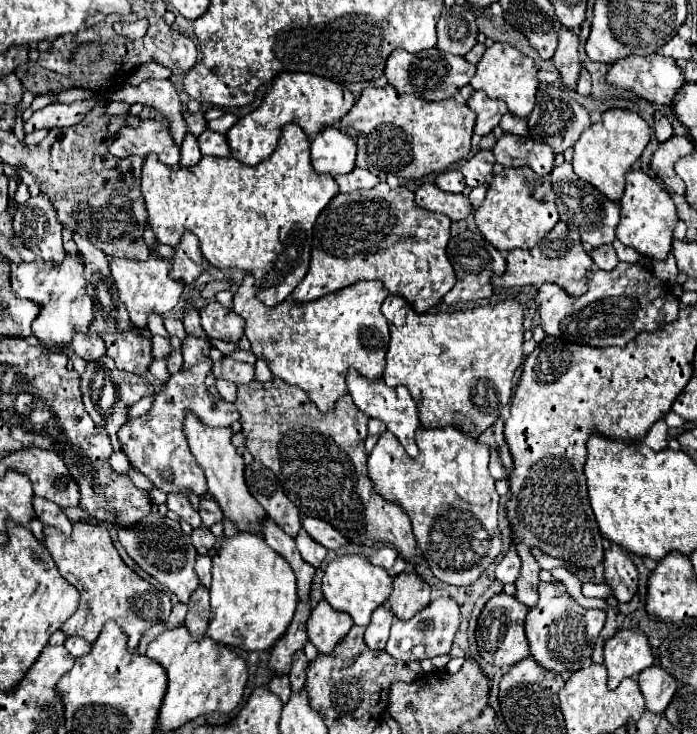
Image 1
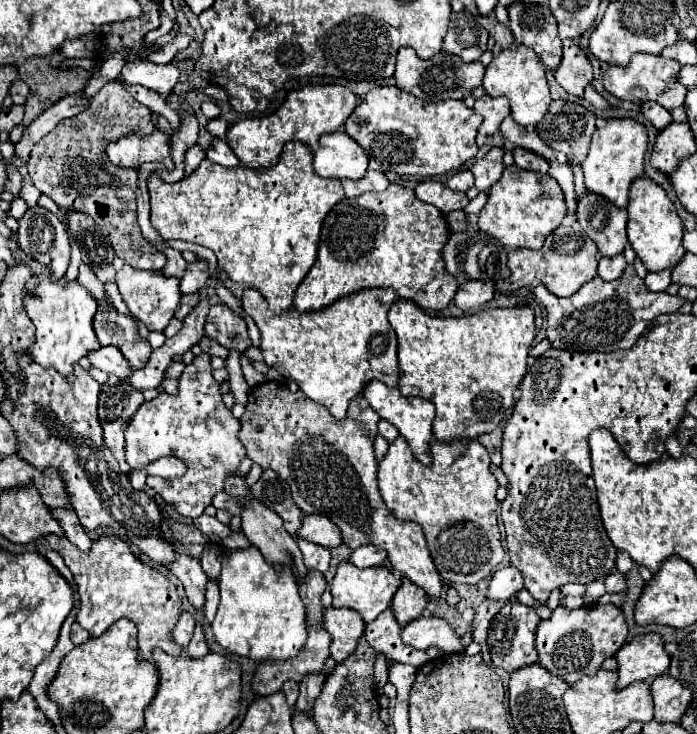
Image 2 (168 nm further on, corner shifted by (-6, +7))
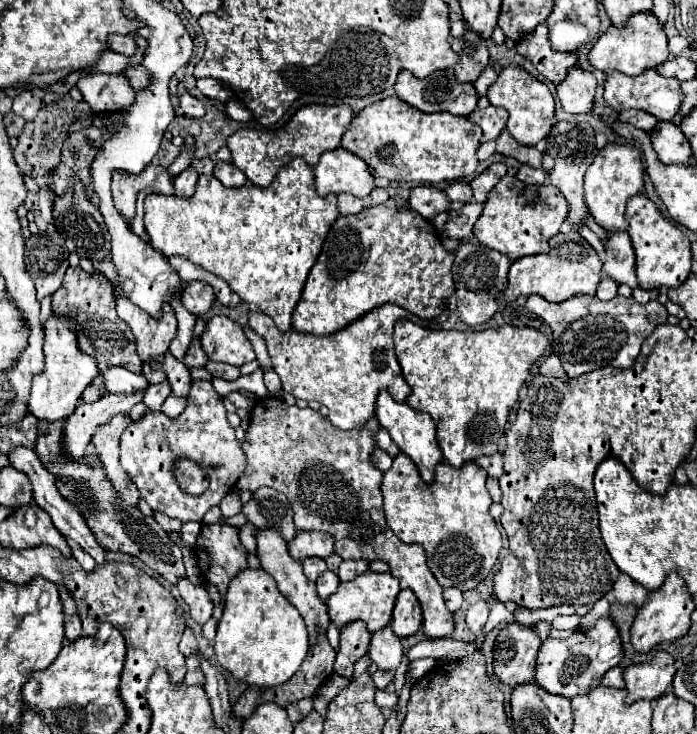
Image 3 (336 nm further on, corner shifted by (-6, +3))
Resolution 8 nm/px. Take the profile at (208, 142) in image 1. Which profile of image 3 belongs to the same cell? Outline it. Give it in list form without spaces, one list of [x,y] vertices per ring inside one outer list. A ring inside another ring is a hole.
[[[218,162],[214,166],[214,176],[228,188],[238,188],[246,184],[246,176],[230,162]]]

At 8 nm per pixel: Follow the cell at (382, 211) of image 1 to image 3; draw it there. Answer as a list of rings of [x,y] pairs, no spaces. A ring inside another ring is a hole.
[[[390,198],[380,206],[364,208],[360,214],[340,216],[332,224],[326,242],[322,246],[322,252],[308,274],[306,286],[302,290],[302,298],[292,316],[292,328],[298,332],[326,336],[338,332],[340,328],[348,326],[352,320],[360,318],[368,310],[386,302],[398,304],[422,320],[436,318],[444,312],[444,302],[456,290],[450,266],[452,266],[452,256],[448,256],[448,252],[442,248],[436,228],[432,226],[430,220],[416,214],[410,208],[408,200]]]

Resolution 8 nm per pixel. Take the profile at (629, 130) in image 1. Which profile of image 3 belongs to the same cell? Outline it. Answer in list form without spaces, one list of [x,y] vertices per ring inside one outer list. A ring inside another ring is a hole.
[[[606,144],[594,156],[594,162],[588,166],[584,176],[584,198],[592,210],[594,220],[606,230],[626,230],[628,222],[624,218],[626,200],[644,190],[644,164],[642,154],[636,146],[630,144]]]

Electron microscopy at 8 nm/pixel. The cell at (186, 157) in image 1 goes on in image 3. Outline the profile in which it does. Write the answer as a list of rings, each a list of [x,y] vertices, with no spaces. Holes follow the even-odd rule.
[[[188,166],[182,174],[178,174],[174,178],[174,188],[176,188],[176,196],[188,198],[194,194],[194,184],[198,180],[198,172],[194,166]]]

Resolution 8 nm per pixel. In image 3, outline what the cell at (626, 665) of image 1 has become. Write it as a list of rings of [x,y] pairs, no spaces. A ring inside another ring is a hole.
[[[658,650],[650,662],[630,664],[624,668],[624,682],[628,690],[626,702],[632,704],[642,698],[654,700],[662,696],[672,684],[674,672],[674,658],[664,650]]]

